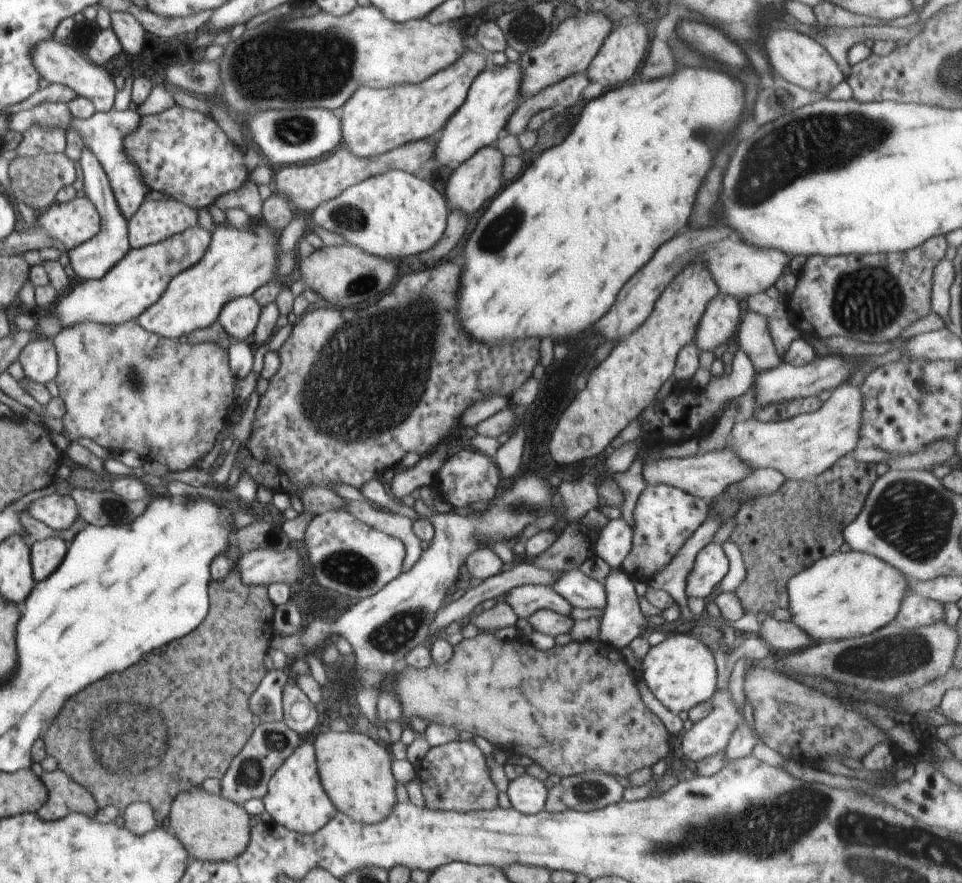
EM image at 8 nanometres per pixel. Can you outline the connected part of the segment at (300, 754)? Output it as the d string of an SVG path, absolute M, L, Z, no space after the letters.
M302 742L292 752L292 756L288 756L286 762L276 770L269 782L263 802L265 811L277 825L298 834L315 834L328 823L328 820L336 816L336 806L328 798L320 782L312 742Z

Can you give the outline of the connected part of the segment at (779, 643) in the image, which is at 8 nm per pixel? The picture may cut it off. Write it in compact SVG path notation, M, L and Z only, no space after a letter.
M768 615L760 624L760 638L769 646L780 650L781 654L803 650L810 642L810 636L800 630L794 622L778 621L772 615Z

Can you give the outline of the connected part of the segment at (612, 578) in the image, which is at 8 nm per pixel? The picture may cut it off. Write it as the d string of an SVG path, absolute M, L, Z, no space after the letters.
M620 567L616 569L616 572L608 574L603 585L604 592L606 592L606 607L601 618L599 642L616 650L622 650L625 646L630 645L636 636L643 636L648 620L640 611L633 580Z

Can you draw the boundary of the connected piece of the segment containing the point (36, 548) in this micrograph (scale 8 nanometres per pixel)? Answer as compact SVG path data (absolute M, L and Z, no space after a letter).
M58 536L32 541L30 562L35 583L47 580L58 569L67 554L67 548L68 543Z

